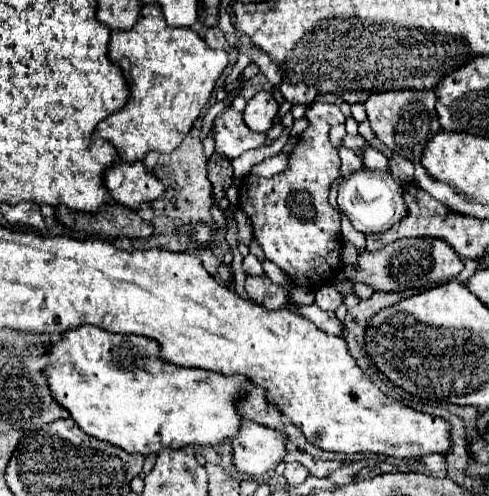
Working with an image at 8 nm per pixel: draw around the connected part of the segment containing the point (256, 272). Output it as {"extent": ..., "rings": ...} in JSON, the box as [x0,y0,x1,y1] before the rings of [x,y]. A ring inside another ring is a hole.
{"extent":[244,254,264,276],"rings":[[[248,254],[248,256],[244,258],[244,272],[246,272],[246,274],[252,274],[252,276],[262,276],[262,274],[264,274],[262,264],[260,264],[260,260],[258,260],[254,254]]]}

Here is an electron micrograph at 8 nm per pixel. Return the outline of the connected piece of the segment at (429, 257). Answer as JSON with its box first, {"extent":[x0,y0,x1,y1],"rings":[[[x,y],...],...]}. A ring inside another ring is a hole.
{"extent":[342,238,464,292],"rings":[[[402,238],[380,250],[360,252],[356,266],[344,266],[342,276],[352,284],[364,282],[378,292],[406,292],[446,282],[460,274],[462,268],[464,264],[458,254],[450,246],[444,246],[444,242],[436,238]]]}

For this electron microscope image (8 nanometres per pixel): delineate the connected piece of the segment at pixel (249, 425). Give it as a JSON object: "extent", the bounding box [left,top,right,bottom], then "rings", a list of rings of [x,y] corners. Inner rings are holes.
{"extent":[232,422,286,476],"rings":[[[242,422],[232,442],[232,458],[238,472],[248,476],[260,476],[276,468],[276,464],[286,456],[286,436],[266,426],[256,426],[256,422]]]}

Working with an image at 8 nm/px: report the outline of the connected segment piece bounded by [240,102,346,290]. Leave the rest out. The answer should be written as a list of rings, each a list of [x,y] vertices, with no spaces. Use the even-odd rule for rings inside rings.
[[[316,102],[306,108],[308,128],[288,156],[284,172],[262,178],[248,174],[240,184],[240,208],[252,220],[252,232],[264,250],[264,256],[282,268],[298,286],[320,288],[326,272],[340,272],[342,244],[338,242],[340,216],[328,202],[330,184],[340,174],[340,156],[330,146],[328,130],[346,121],[336,104]]]

